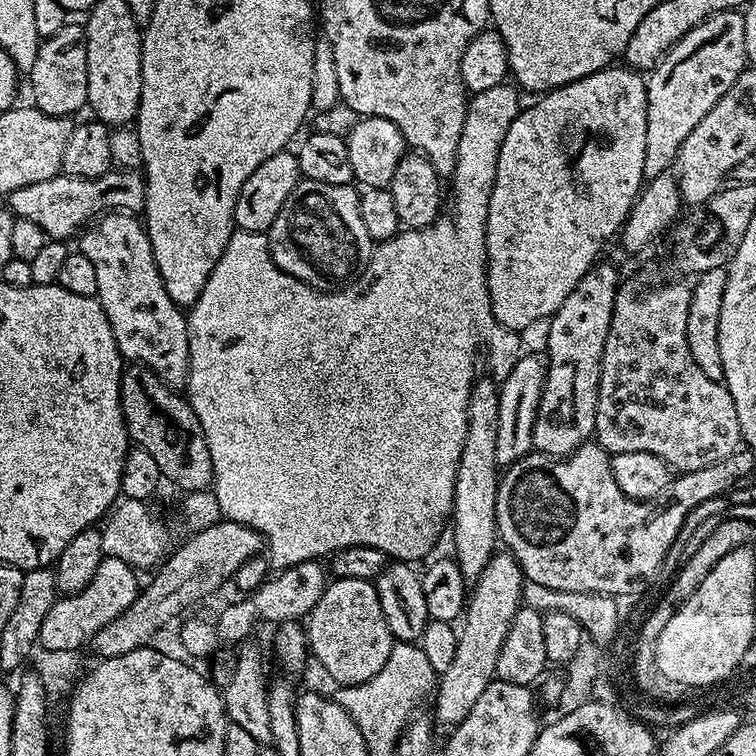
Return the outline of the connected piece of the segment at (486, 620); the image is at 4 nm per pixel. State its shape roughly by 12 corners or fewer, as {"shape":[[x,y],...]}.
{"shape":[[492,555],[471,585],[434,720],[451,730],[496,679],[524,569]]}

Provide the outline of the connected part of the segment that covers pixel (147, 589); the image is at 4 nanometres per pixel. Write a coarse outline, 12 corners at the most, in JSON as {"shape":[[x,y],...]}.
{"shape":[[221,518],[193,531],[102,626],[100,660],[149,647],[175,616],[214,595],[246,558],[254,529]]}

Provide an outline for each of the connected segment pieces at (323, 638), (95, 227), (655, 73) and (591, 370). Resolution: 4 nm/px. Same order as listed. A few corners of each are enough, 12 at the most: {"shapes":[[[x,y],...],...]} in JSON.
{"shapes":[[[333,579],[306,617],[311,659],[340,686],[394,643],[375,583]],[[109,210],[79,233],[121,357],[188,383],[188,317],[147,227]],[[743,11],[690,30],[647,73],[645,181],[748,64]],[[597,262],[547,321],[532,447],[563,458],[596,431],[622,277]]]}

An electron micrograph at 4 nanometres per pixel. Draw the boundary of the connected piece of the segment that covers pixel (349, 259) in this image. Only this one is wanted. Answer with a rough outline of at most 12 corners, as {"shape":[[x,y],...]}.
{"shape":[[301,179],[266,233],[286,274],[355,285],[374,251],[352,184]]}

